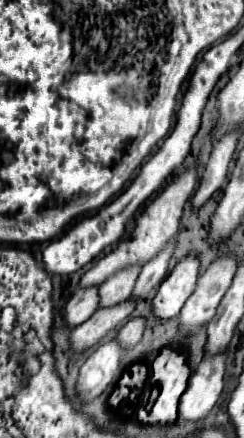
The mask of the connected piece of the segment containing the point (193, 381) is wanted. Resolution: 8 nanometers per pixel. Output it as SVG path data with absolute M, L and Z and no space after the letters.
M216 354L200 362L196 374L190 378L188 390L180 396L178 418L184 422L198 422L210 414L222 394L226 354Z

